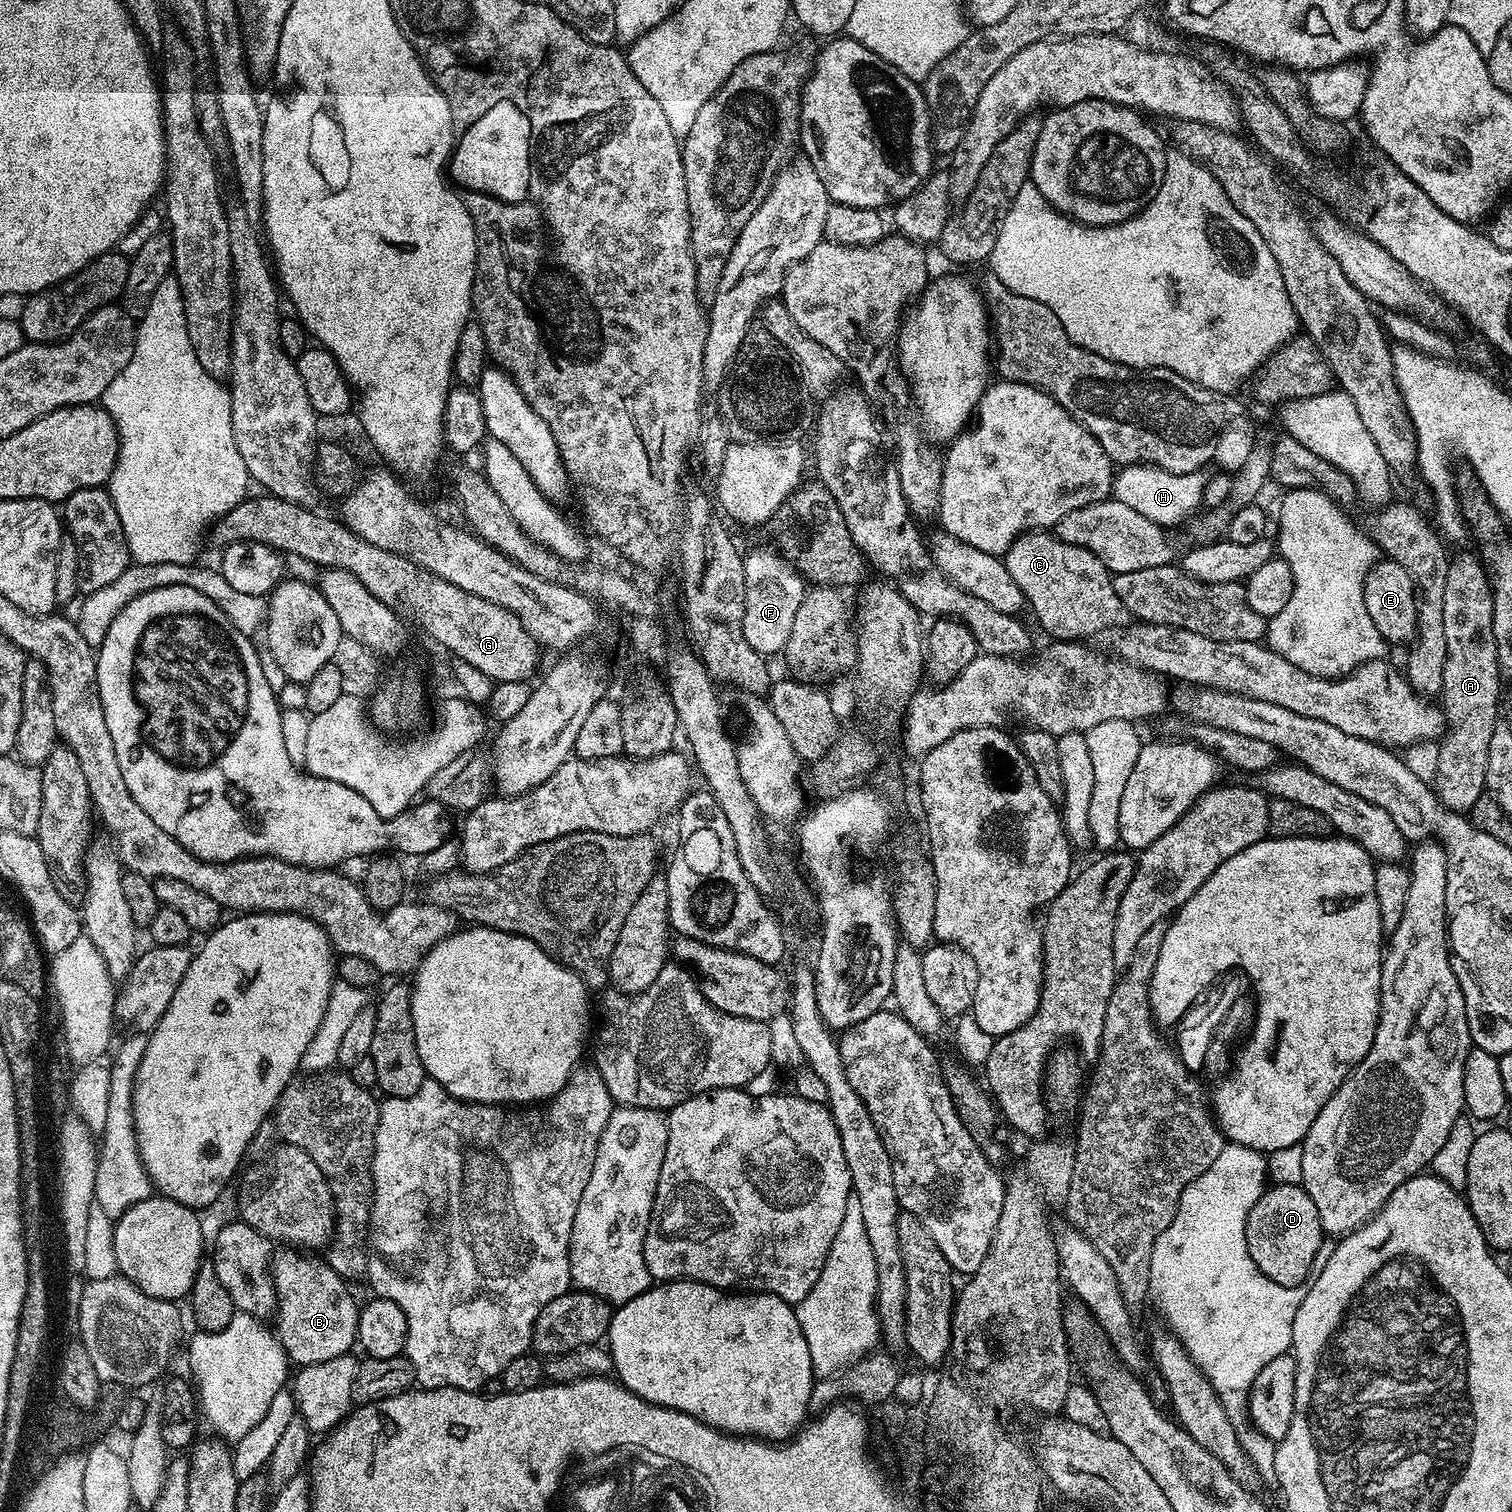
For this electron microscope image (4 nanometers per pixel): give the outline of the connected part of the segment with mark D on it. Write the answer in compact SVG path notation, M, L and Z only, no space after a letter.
M1273 1183L1265 1187L1258 1202L1254 1202L1248 1212L1246 1246L1250 1250L1250 1258L1254 1258L1258 1270L1262 1270L1270 1282L1278 1282L1278 1286L1295 1288L1303 1285L1310 1262L1325 1237L1318 1210L1310 1194L1306 1194L1299 1184Z

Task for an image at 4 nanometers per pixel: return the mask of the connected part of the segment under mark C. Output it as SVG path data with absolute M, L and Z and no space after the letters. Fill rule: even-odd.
M1037 530L1024 532L1019 536L1002 559L1006 570L1010 570L1010 578L1018 582L1018 590L1022 590L1030 612L1032 608L1037 622L1046 631L1053 632L1057 641L1084 642L1087 641L1087 636L1096 636L1103 628L1119 629L1129 623L1126 606L1122 606L1122 598L1118 598L1118 594L1114 594L1112 589L1113 573L1090 550L1074 546L1070 542L1062 542L1051 531Z

